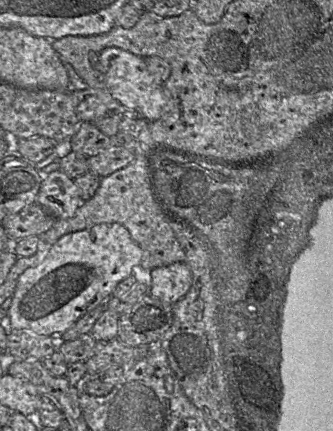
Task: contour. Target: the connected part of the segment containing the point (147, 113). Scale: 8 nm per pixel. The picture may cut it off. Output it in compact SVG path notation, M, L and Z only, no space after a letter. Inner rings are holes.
M117 47L104 48L99 54L103 85L121 105L137 111L148 122L158 120L167 104L165 83L147 68L145 58Z

